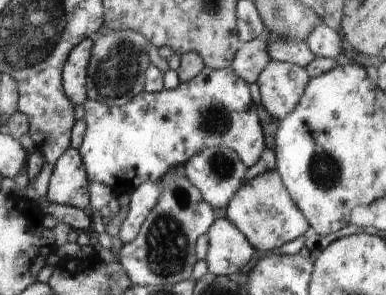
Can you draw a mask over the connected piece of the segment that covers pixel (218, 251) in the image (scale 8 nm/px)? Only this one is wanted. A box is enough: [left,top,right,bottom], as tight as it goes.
[207,219,257,277]

